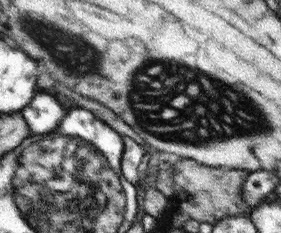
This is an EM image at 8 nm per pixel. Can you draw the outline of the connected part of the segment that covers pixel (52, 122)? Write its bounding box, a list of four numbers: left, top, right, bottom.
[20,91,67,136]

